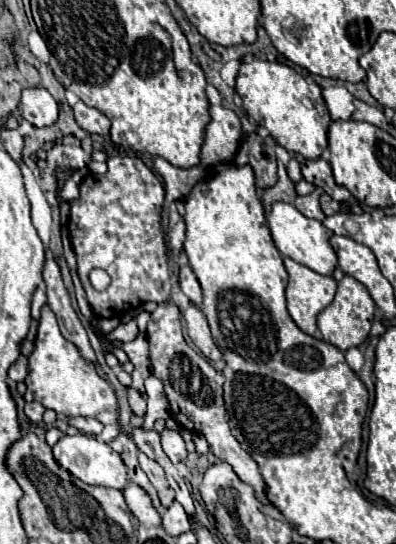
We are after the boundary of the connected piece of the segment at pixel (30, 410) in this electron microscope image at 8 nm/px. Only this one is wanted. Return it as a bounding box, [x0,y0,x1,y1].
[24,403,44,423]

